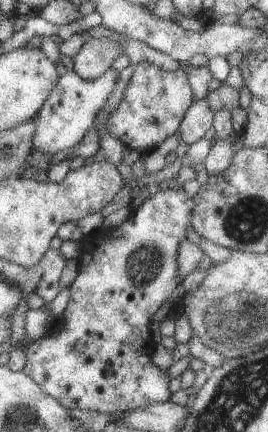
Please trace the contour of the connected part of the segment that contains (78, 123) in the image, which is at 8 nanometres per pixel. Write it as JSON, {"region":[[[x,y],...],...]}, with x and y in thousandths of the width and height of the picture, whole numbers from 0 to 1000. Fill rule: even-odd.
{"region":[[[407,155],[362,183],[302,183],[276,164],[257,164],[220,181],[198,213],[175,225],[168,238],[131,273],[131,313],[116,322],[116,352],[160,350],[168,359],[205,359],[220,350],[257,347],[310,322],[310,313],[351,294],[358,264],[381,252],[429,206],[448,167]]]}

